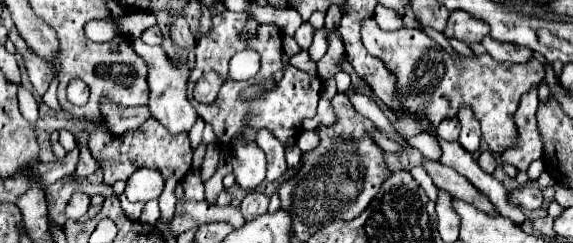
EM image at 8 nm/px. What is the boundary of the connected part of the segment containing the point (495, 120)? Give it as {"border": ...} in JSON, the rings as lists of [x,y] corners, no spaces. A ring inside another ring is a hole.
{"border":[[[373,18],[361,22],[361,42],[369,54],[375,54],[383,64],[387,64],[387,70],[395,74],[399,98],[403,98],[403,106],[407,106],[411,114],[425,114],[423,118],[427,118],[431,126],[439,126],[439,122],[455,118],[463,106],[469,106],[481,124],[483,140],[495,154],[515,148],[519,136],[515,110],[519,100],[527,90],[533,86],[537,88],[545,78],[545,68],[535,58],[527,64],[495,62],[489,54],[475,58],[461,56],[459,60],[453,60],[425,32],[407,28],[387,32],[381,30]]]}

